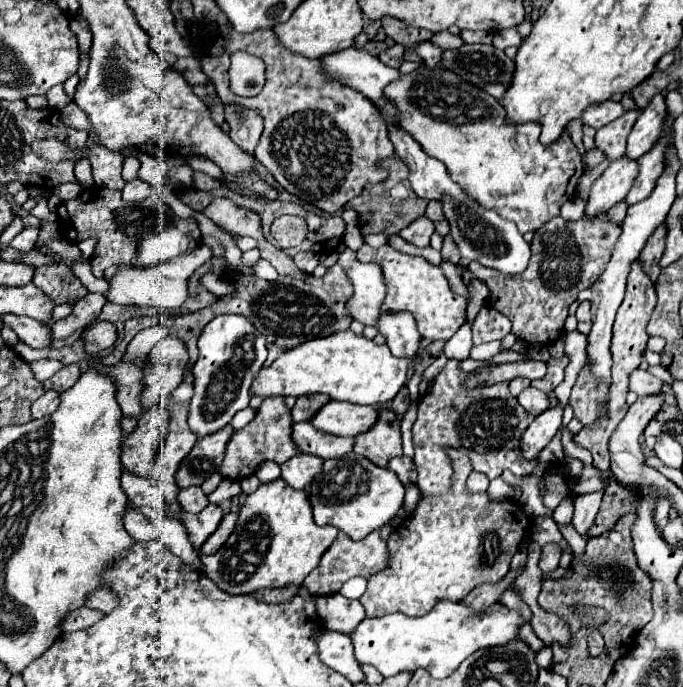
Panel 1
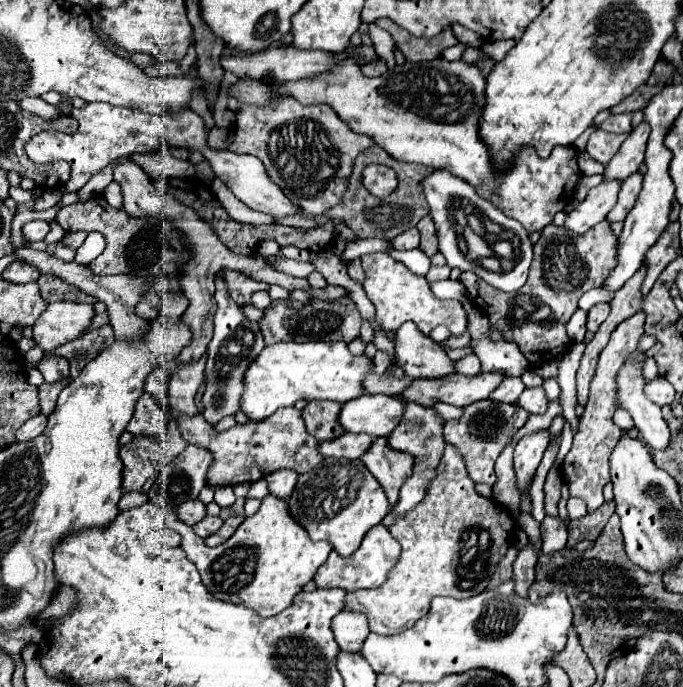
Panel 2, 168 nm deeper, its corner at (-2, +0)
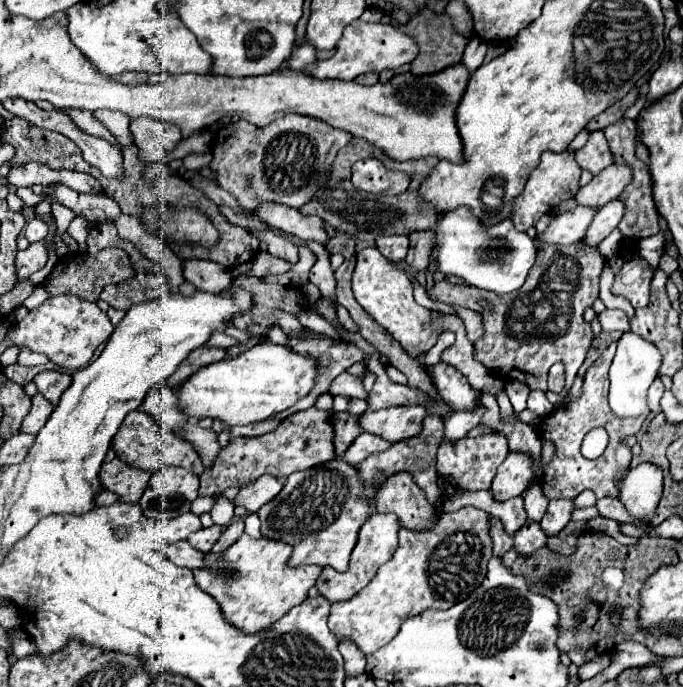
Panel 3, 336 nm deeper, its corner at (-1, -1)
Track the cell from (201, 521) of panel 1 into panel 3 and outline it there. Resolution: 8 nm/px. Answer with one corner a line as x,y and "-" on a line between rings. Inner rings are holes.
212,525
212,527
208,527
208,529
200,529
200,531
192,533
192,535
188,537
188,543
190,543
194,549
198,549
198,551
208,553
208,551
212,549
212,545
218,541
220,533
222,533
222,527
220,527
220,525

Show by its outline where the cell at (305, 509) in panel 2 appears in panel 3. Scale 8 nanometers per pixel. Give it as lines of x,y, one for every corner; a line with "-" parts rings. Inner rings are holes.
342,459
292,473
282,491
258,513
262,537
292,545
290,567
318,565
322,569
332,567
336,571
346,571
358,529
370,515
370,501
358,497
360,487
364,485
356,477
356,469

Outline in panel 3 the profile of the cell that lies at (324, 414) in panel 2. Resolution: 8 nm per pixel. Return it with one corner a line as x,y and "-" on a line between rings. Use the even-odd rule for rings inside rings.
334,413
332,423
334,423
334,447
336,447
336,455
342,457
344,451
362,433
362,427
360,427
358,419
354,415
350,415
350,413

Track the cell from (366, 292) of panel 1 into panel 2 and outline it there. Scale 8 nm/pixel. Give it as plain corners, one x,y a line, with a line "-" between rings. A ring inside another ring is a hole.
375,330
373,334
375,334
375,340
373,340
375,346
377,346
379,350
389,350
391,356
393,356
393,342
389,340
387,332
385,332
385,330

